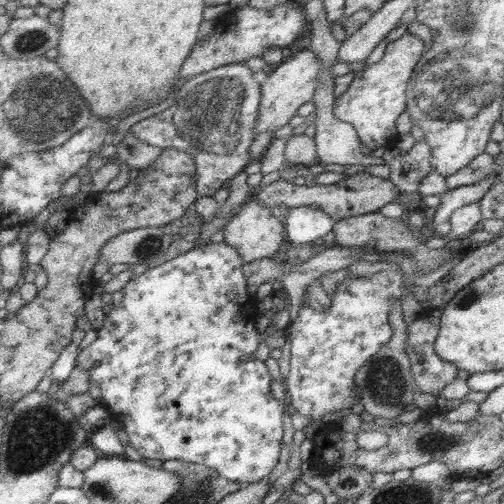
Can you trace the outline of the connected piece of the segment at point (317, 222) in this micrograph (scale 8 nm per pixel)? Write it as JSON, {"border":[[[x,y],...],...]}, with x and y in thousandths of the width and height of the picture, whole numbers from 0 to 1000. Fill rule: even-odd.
{"border":[[[609,409],[573,411],[563,417],[560,438],[565,468],[577,486],[619,484],[651,460],[659,460],[667,437],[635,415],[617,417]]]}

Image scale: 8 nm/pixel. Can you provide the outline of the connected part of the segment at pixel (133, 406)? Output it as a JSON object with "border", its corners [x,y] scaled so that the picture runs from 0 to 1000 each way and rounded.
{"border":[[[409,482],[403,488],[355,504],[349,512],[319,524],[317,528],[292,534],[278,546],[268,546],[242,571],[244,591],[240,601],[222,607],[222,617],[204,627],[204,641],[192,653],[192,665],[179,685],[157,692],[151,706],[151,726],[167,730],[177,740],[179,758],[196,762],[200,802],[212,813],[218,833],[244,843],[244,853],[254,869],[254,885],[268,891],[276,905],[290,913],[355,913],[365,923],[381,919],[403,923],[435,944],[456,954],[466,954],[478,964],[514,956],[534,942],[554,907],[554,881],[558,875],[560,817],[569,810],[567,798],[542,790],[534,778],[534,740],[522,716],[500,708],[514,683],[506,643],[510,635],[506,589],[494,585],[490,562],[478,530],[482,520],[462,490],[440,482]]]}

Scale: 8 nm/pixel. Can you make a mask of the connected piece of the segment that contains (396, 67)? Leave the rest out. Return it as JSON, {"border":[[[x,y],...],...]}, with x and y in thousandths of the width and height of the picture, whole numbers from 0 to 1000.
{"border":[[[812,63],[788,79],[768,83],[756,117],[702,141],[690,177],[665,196],[663,230],[700,250],[714,284],[736,300],[754,290],[772,292],[792,272],[784,260],[784,238],[806,216],[810,159],[839,107],[839,95],[839,81]]]}

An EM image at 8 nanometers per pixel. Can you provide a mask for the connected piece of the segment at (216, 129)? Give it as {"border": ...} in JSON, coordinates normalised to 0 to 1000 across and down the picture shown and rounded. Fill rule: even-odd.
{"border":[[[464,123],[442,131],[429,131],[405,145],[389,147],[371,157],[363,175],[353,179],[345,204],[312,226],[282,236],[256,254],[268,274],[306,292],[321,296],[351,296],[371,304],[385,321],[389,353],[387,379],[393,391],[415,389],[438,375],[446,359],[476,345],[498,321],[492,294],[506,266],[500,260],[504,234],[516,200],[516,149],[498,141],[484,123]]]}

